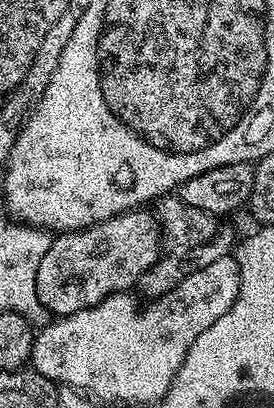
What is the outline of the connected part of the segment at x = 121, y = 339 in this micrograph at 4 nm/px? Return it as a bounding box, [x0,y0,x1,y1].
[30,255,240,391]

